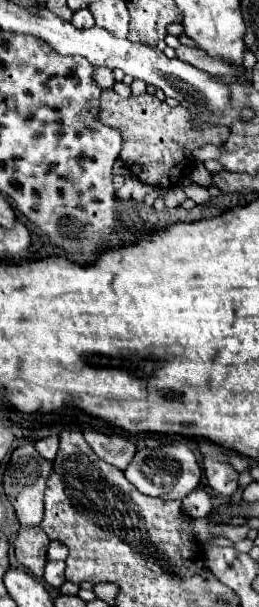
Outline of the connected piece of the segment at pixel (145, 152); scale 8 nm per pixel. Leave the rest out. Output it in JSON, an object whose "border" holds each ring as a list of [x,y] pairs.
{"border":[[[113,88],[101,94],[101,114],[99,120],[113,126],[123,136],[121,158],[127,162],[129,170],[143,182],[155,188],[167,188],[181,180],[185,166],[191,160],[191,152],[205,144],[221,146],[229,136],[229,128],[221,124],[199,124],[195,126],[193,114],[185,106],[169,108],[157,96],[145,92],[140,96],[119,96]]]}

